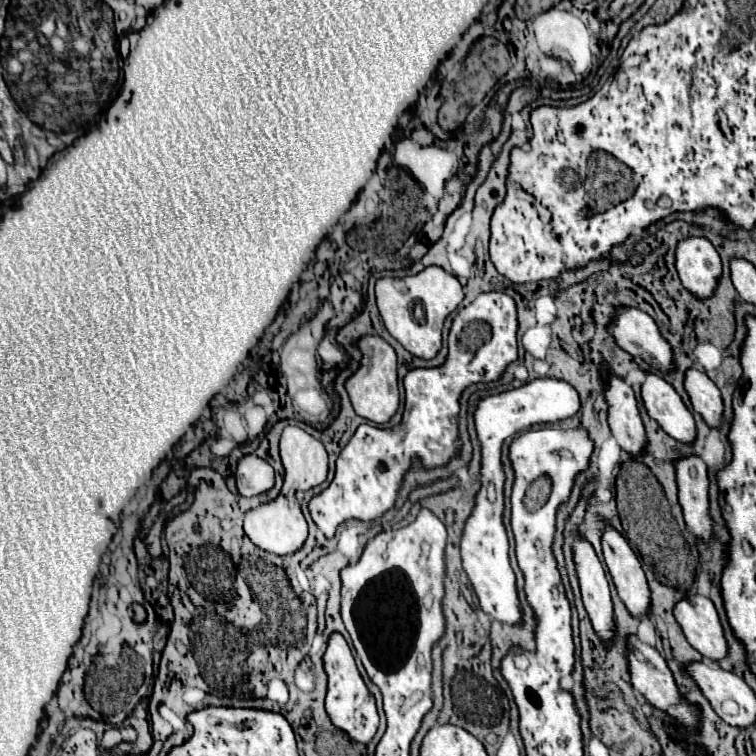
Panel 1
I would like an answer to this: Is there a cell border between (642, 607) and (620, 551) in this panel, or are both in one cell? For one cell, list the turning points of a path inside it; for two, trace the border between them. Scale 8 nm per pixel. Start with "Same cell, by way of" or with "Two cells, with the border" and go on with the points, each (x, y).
Same cell, by way of (632, 579)

